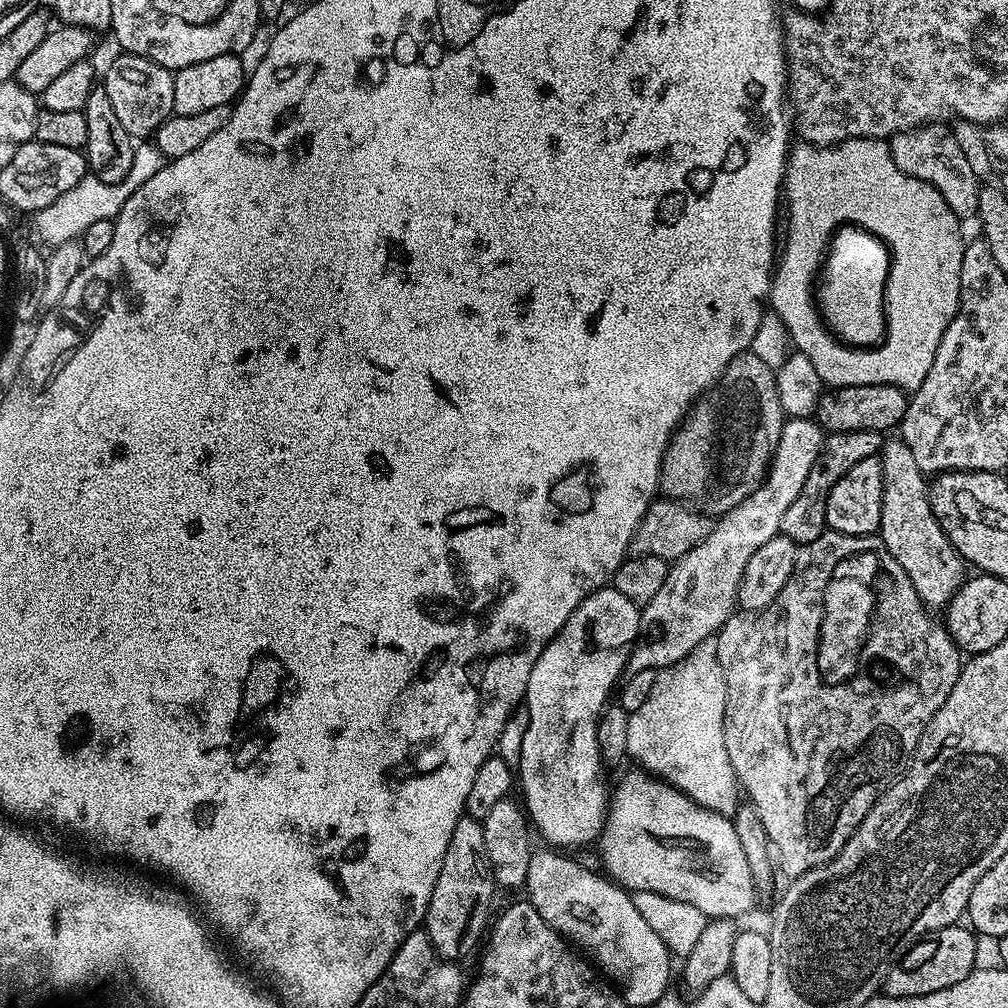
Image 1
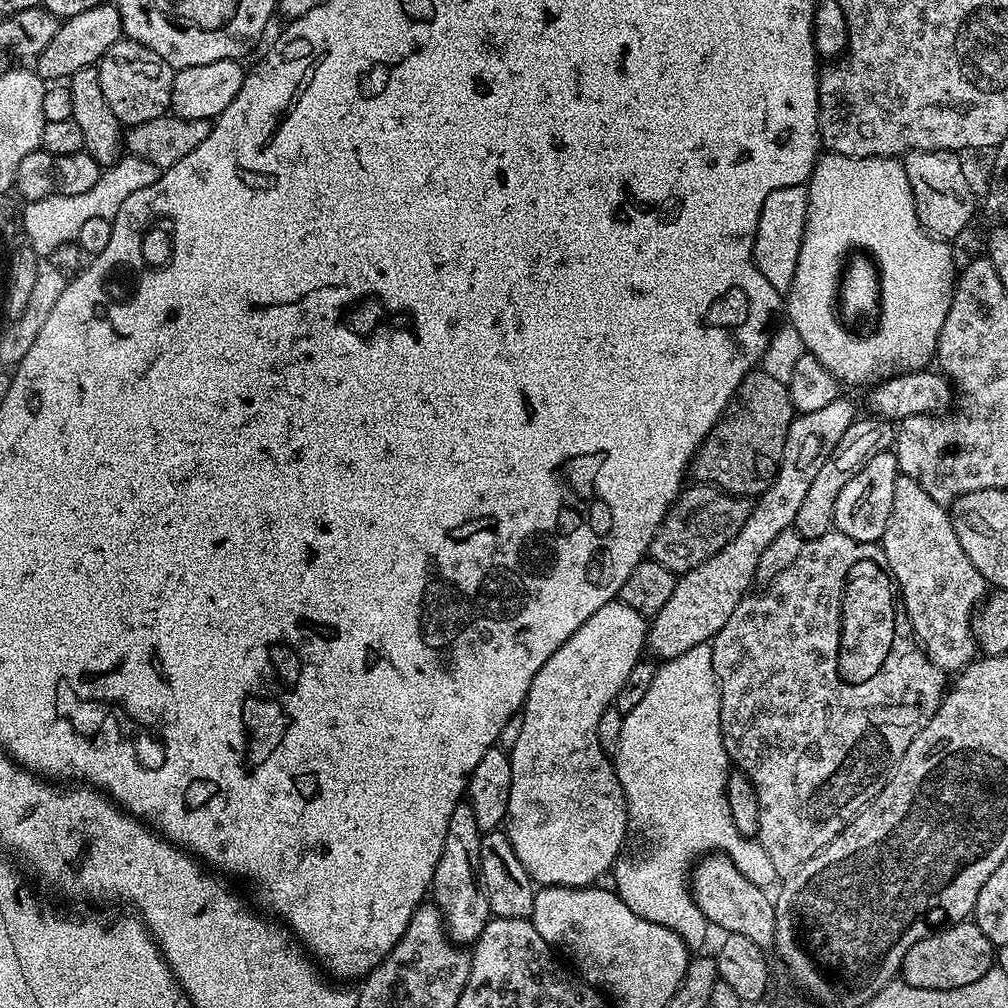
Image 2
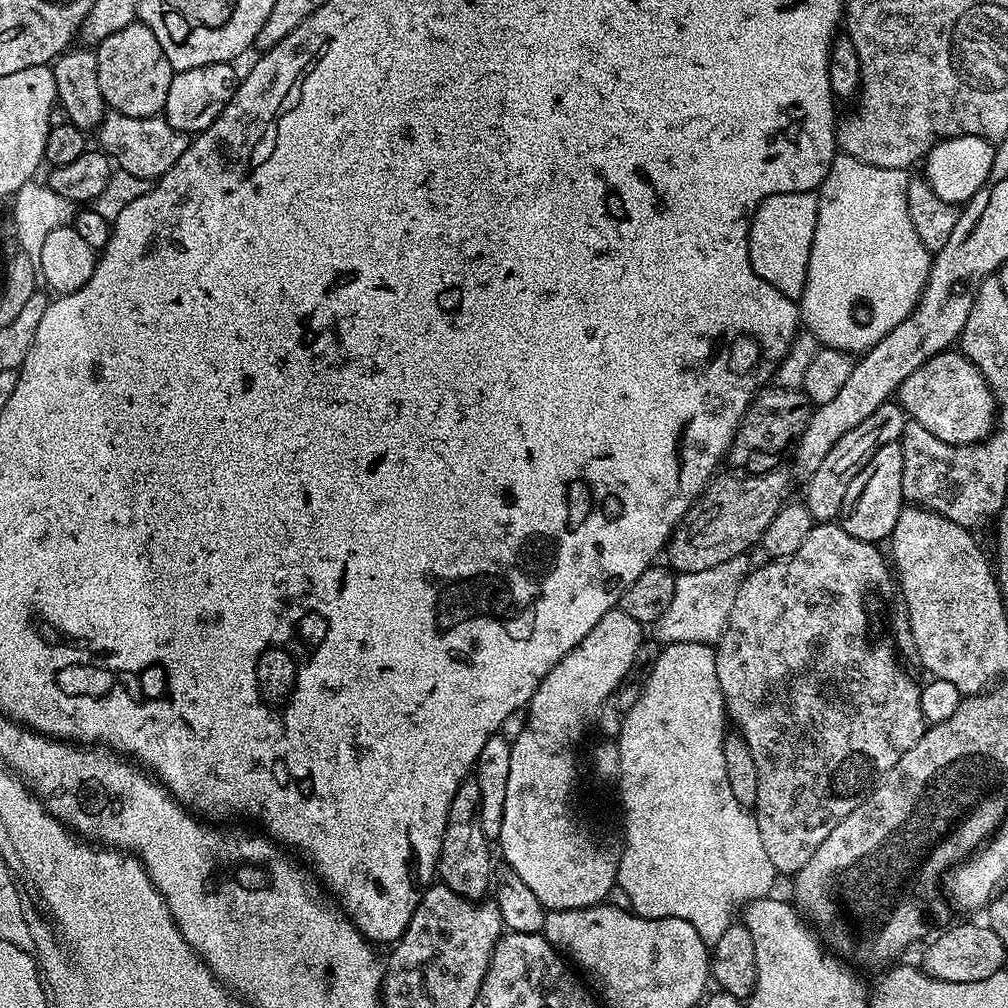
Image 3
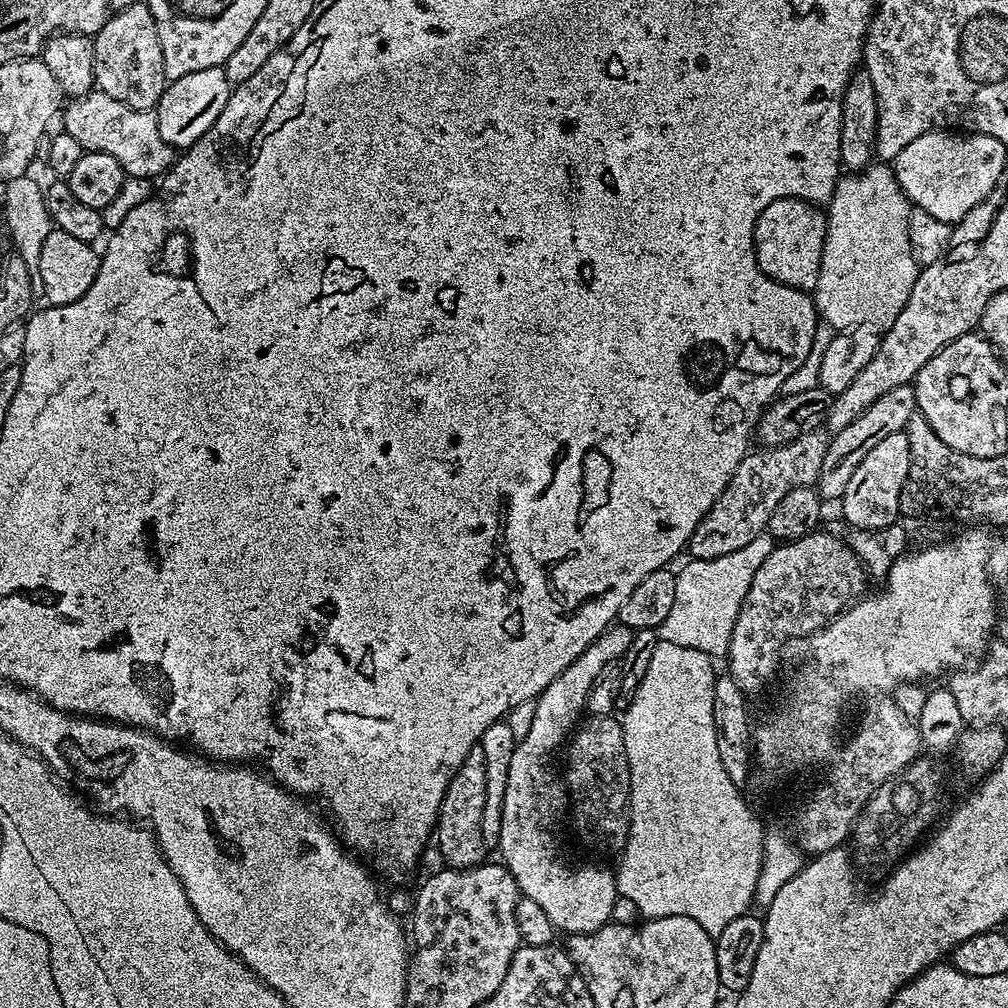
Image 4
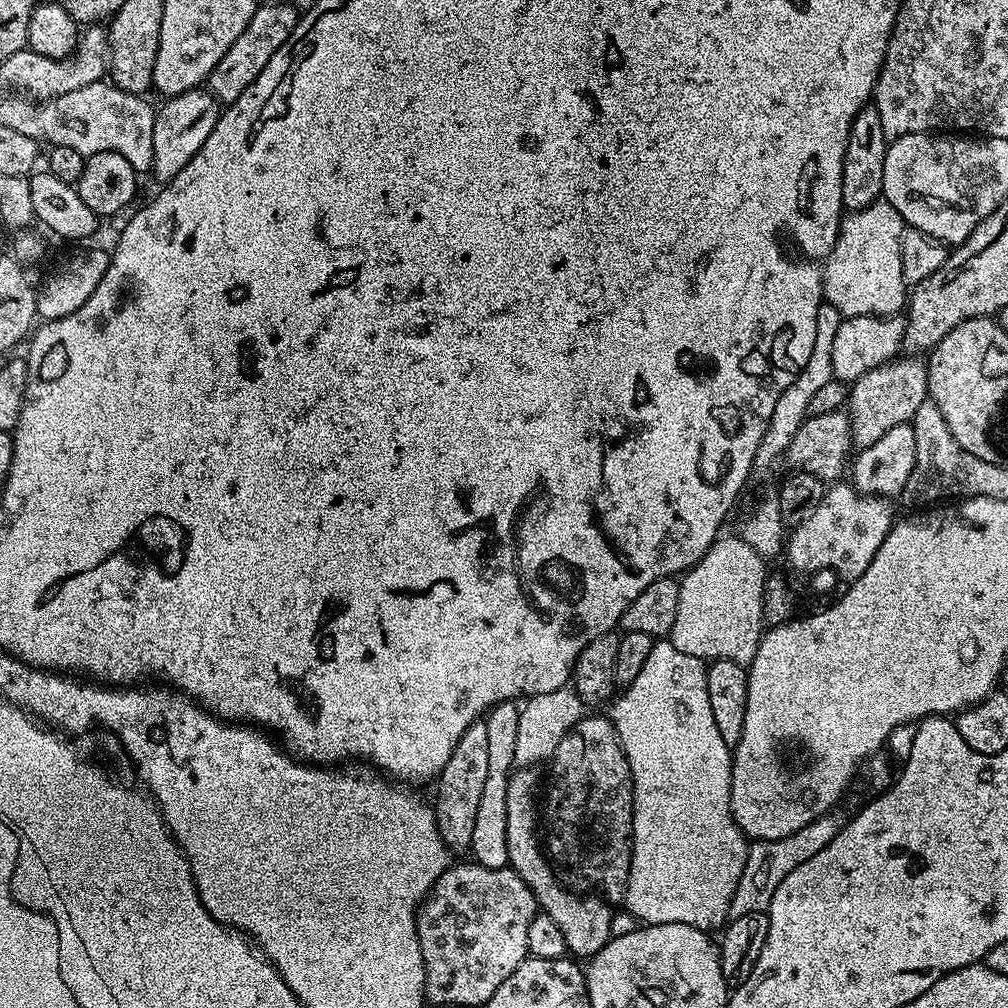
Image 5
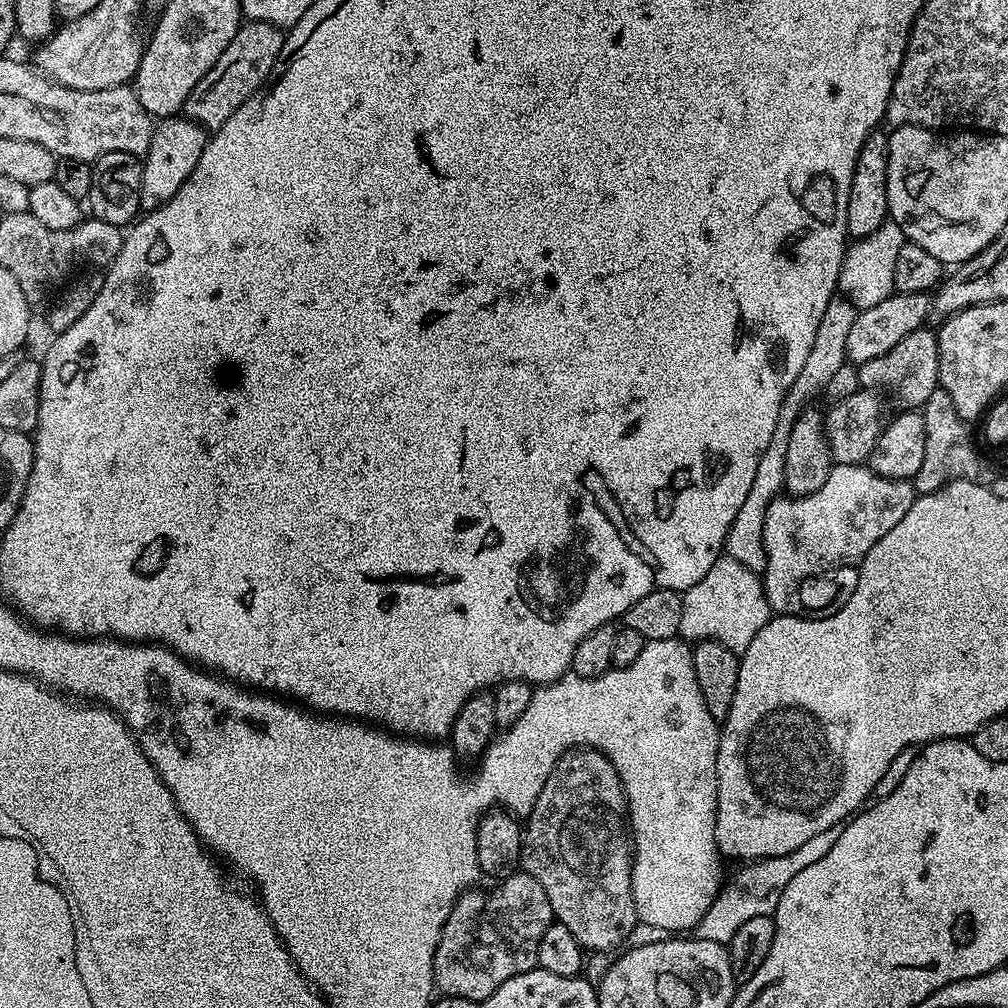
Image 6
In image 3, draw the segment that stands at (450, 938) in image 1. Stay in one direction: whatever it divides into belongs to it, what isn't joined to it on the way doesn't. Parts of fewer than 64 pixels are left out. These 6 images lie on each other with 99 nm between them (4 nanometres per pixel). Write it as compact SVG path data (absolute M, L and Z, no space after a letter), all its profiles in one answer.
M474 778L462 781L454 794L454 802L450 802L450 814L446 822L446 830L442 838L440 863L438 865L439 883L445 884L454 894L473 902L480 902L489 895L490 885L494 880L494 867L492 868L492 852L490 841L486 834L482 834L482 790L478 790L478 782Z

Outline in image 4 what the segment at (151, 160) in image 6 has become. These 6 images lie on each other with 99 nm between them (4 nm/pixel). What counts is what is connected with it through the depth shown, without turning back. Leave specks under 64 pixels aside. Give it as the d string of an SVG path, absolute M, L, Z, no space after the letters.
M223 67L210 70L194 70L194 74L182 74L182 78L171 81L165 87L162 98L154 109L158 122L158 134L173 150L191 148L222 114L234 85L226 78Z

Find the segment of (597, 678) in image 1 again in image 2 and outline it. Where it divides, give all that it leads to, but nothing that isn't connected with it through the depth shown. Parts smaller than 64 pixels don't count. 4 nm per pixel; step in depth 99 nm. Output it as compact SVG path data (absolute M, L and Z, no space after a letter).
M618 598L611 600L606 606L602 606L602 610L594 610L594 614L590 614L590 618L586 618L586 622L582 622L582 626L578 626L578 630L574 630L574 634L570 634L570 638L566 638L566 642L562 642L562 646L558 650L554 650L554 654L550 654L550 658L546 658L546 666L542 666L542 670L538 670L538 674L534 674L534 682L530 682L530 690L527 698L524 699L522 709L524 715L522 730L519 731L518 742L510 749L512 777L510 778L510 802L506 817L506 831L510 838L510 846L514 846L514 854L518 854L522 866L526 866L530 878L537 885L550 888L587 888L595 885L597 882L603 881L600 879L607 872L609 875L613 871L616 861L625 851L624 839L627 838L628 832L630 836L628 803L626 794L622 790L622 782L618 782L618 774L613 761L610 759L609 753L607 756L603 746L600 745L600 719L603 718L607 708L613 707L618 690L622 690L622 682L626 682L630 670L634 670L634 666L645 655L648 626L649 621L642 614L638 614L638 610L630 610L630 606L626 606Z

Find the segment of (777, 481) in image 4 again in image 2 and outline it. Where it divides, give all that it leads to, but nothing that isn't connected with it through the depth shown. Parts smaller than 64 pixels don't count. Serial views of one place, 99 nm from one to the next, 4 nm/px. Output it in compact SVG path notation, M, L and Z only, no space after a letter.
M693 483L685 487L680 497L672 503L672 509L664 516L660 528L654 534L650 549L651 559L657 560L666 570L683 574L694 566L706 562L726 542L730 542L742 530L750 511L750 504L743 496L731 496L710 484Z

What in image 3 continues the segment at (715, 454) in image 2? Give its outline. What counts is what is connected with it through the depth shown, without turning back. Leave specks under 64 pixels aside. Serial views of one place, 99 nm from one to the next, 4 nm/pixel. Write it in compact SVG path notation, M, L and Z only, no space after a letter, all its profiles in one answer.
M777 386L761 387L736 431L736 439L730 449L731 455L736 455L740 464L749 460L752 463L752 472L771 472L781 463L780 455L787 448L789 451L790 445L802 435L804 427L808 425L809 404L810 401L803 391Z

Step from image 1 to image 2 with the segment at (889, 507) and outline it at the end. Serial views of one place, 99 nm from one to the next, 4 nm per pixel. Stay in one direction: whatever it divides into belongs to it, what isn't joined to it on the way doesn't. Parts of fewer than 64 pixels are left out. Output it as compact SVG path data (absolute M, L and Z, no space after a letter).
M897 476L890 519L880 545L886 554L889 573L897 584L912 633L930 658L930 662L934 662L934 666L938 666L945 674L956 674L967 668L978 656L978 645L972 634L972 617L975 608L987 593L988 583L962 549L947 507L934 501L934 498L909 476Z

